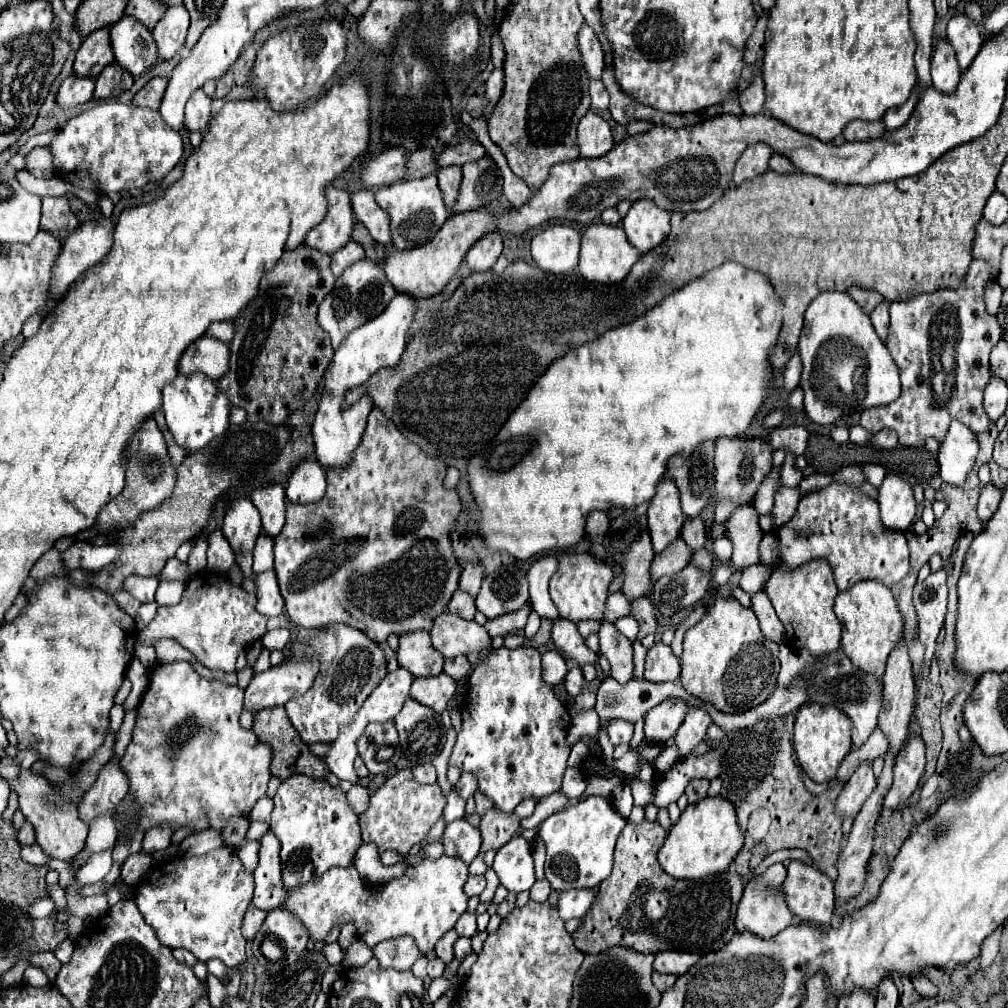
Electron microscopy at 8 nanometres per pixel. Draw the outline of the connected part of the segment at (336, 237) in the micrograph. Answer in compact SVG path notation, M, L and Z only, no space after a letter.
M329 187L327 201L329 211L325 219L307 233L305 245L321 253L335 253L351 239L355 219L349 205L349 193L345 193L343 189Z

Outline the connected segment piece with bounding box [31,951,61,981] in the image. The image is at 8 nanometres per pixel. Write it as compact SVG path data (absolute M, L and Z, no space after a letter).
M43 951L43 953L34 954L31 957L31 964L42 969L51 981L55 979L55 975L57 975L57 971L59 971L59 967L61 967L59 959L57 959L51 951Z

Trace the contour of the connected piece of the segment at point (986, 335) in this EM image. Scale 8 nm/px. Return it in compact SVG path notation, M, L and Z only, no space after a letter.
M973 259L959 289L939 289L909 301L889 303L889 337L885 341L901 373L901 395L889 405L861 413L861 425L873 433L893 429L905 447L921 447L927 437L941 441L953 419L961 419L973 433L989 425L983 409L983 389L991 379L989 351L1001 339L997 317L985 311L983 289L993 279L993 267Z

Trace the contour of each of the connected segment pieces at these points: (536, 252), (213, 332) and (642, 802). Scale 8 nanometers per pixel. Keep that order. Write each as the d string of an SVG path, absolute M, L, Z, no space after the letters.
M569 225L547 227L545 231L533 237L531 255L533 261L543 271L565 275L577 269L579 243L581 243L579 231Z
M211 323L211 327L207 329L205 335L207 337L213 337L213 339L219 339L223 343L229 343L233 339L235 331L233 331L233 325L231 323Z
M633 779L631 781L631 791L633 791L635 805L639 805L639 807L647 807L653 799L653 785L651 783L643 783L639 779Z

